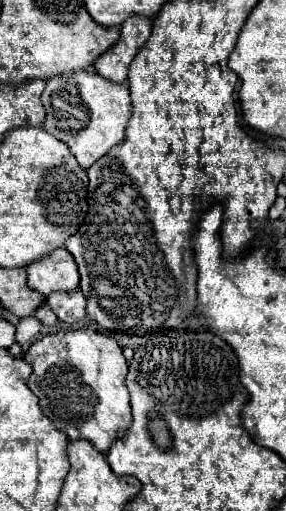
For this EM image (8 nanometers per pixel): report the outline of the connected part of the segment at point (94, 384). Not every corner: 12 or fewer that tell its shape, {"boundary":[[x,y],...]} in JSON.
{"boundary":[[57,330],[23,358],[43,412],[107,452],[131,426],[113,336]]}

